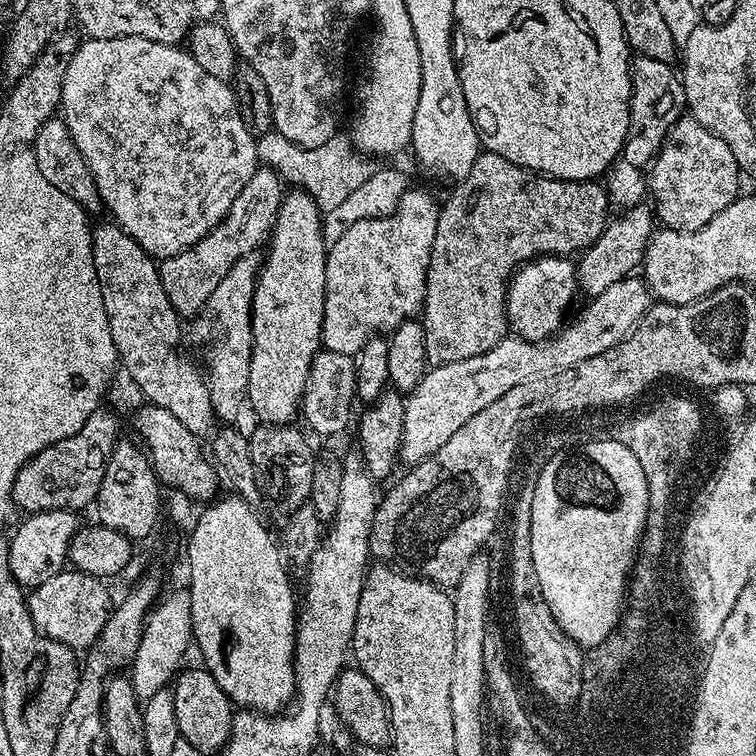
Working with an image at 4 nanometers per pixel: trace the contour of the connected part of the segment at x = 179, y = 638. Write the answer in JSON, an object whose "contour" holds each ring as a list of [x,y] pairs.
{"contour":[[[180,590],[166,596],[148,613],[142,638],[138,642],[138,650],[130,665],[130,679],[134,686],[134,694],[141,702],[154,698],[158,690],[167,688],[173,683],[174,677],[185,663],[183,660],[188,647],[191,649],[194,644],[190,618],[190,594],[186,590]]]}

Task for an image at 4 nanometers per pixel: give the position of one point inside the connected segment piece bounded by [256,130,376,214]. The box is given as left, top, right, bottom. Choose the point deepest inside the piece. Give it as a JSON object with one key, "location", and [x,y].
{"location":[330,172]}

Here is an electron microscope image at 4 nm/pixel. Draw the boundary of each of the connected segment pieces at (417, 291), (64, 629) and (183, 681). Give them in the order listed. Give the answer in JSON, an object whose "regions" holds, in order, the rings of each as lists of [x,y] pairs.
{"regions":[[[[412,186],[402,194],[391,214],[354,222],[342,238],[327,249],[326,294],[320,335],[327,351],[355,357],[371,336],[390,334],[398,326],[402,326],[402,322],[417,319],[423,313],[426,274],[430,266],[430,250],[434,250],[434,233],[438,230],[439,213],[438,200],[430,193]]],[[[65,570],[54,574],[54,578],[27,593],[28,613],[34,626],[51,640],[62,642],[74,650],[91,648],[102,634],[108,613],[114,607],[113,601],[108,601],[108,588],[104,584],[107,583],[101,577],[86,572]]],[[[203,666],[187,668],[185,667],[175,677],[171,685],[174,698],[174,718],[178,718],[180,738],[190,742],[190,746],[194,746],[201,754],[219,753],[232,733],[234,705],[222,690],[222,686],[214,682],[207,668]]]]}

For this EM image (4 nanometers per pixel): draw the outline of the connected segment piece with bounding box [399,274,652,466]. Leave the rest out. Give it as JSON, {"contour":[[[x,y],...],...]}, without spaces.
{"contour":[[[633,274],[606,287],[588,304],[572,324],[567,323],[545,340],[505,336],[485,354],[429,367],[422,382],[407,393],[404,402],[406,422],[400,439],[399,459],[408,466],[420,463],[434,454],[438,446],[443,446],[460,427],[466,426],[478,410],[486,410],[490,402],[498,402],[506,390],[514,390],[514,386],[522,386],[522,382],[530,382],[547,372],[572,368],[578,362],[586,362],[586,358],[607,353],[636,328],[651,308],[651,289],[643,277]]]}

